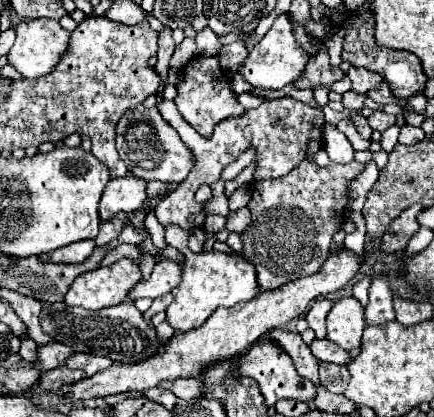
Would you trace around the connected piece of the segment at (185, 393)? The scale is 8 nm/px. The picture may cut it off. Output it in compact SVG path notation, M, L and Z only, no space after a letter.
M177 378L167 380L165 388L169 388L177 398L183 400L197 399L201 396L201 382L199 378Z

